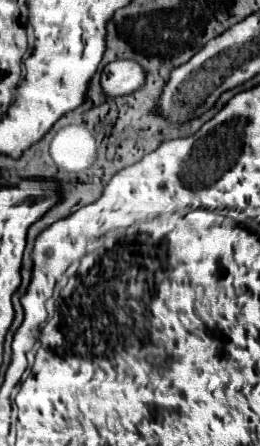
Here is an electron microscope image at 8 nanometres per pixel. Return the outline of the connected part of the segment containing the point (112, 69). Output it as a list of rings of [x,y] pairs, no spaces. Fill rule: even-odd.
[[[114,60],[102,72],[102,88],[108,96],[124,96],[146,84],[146,72],[138,62]]]

